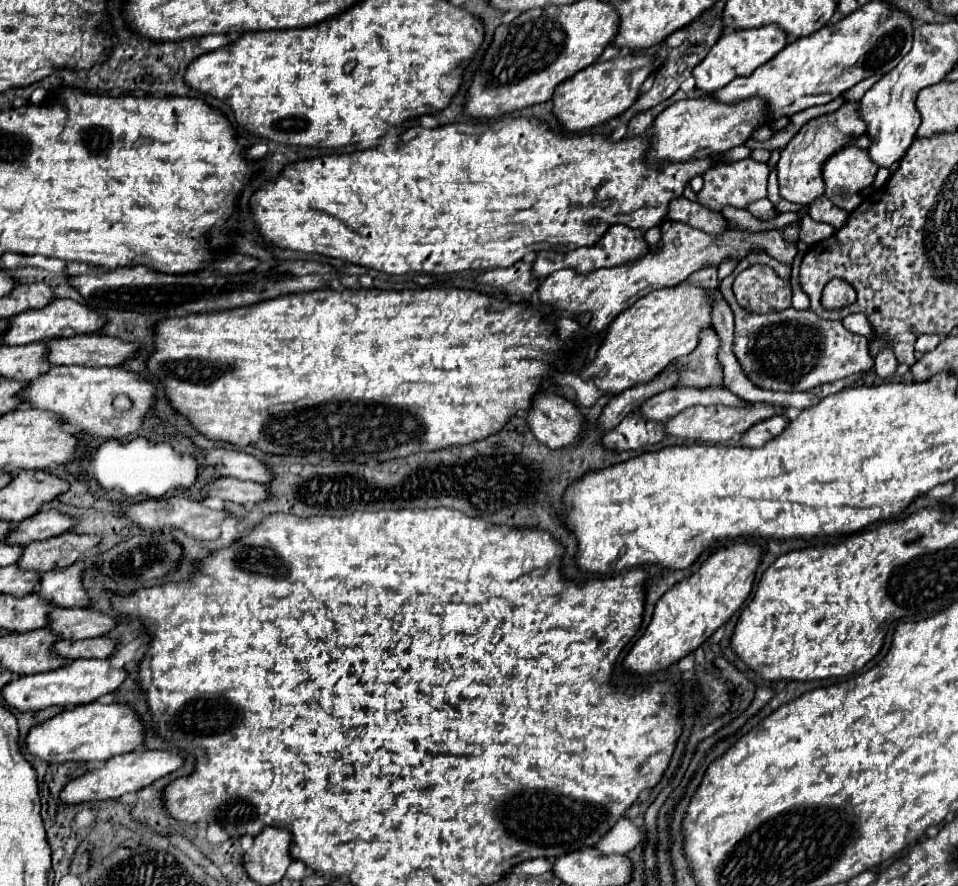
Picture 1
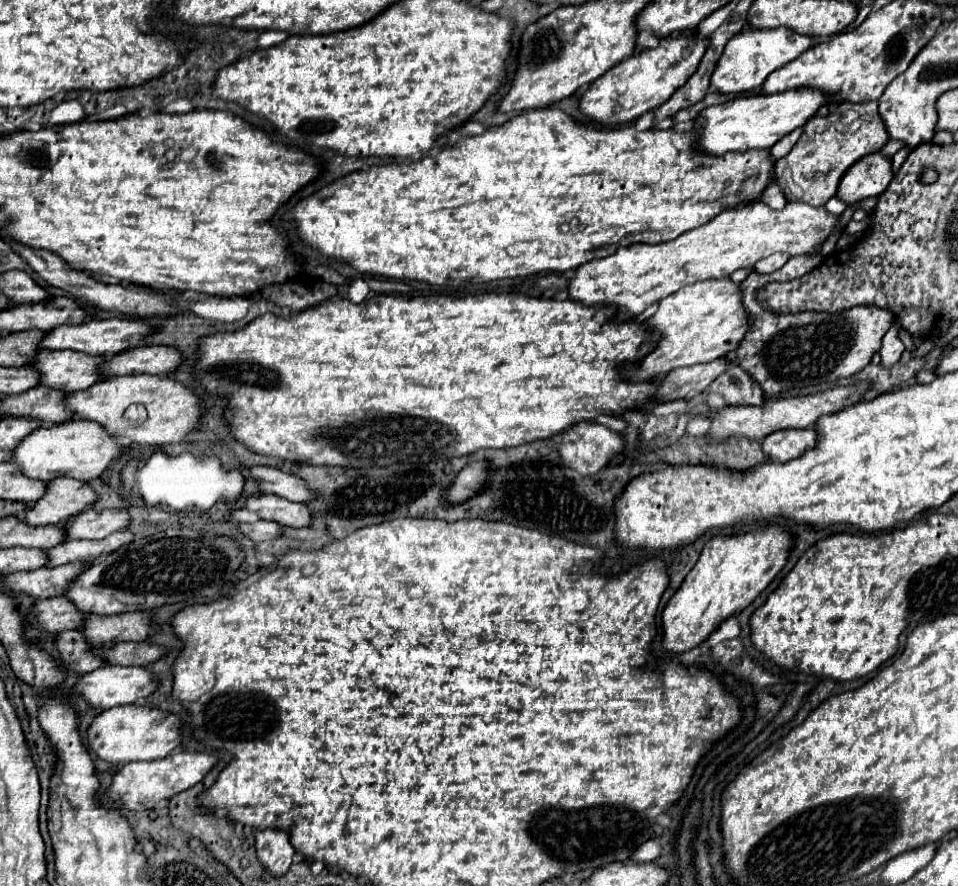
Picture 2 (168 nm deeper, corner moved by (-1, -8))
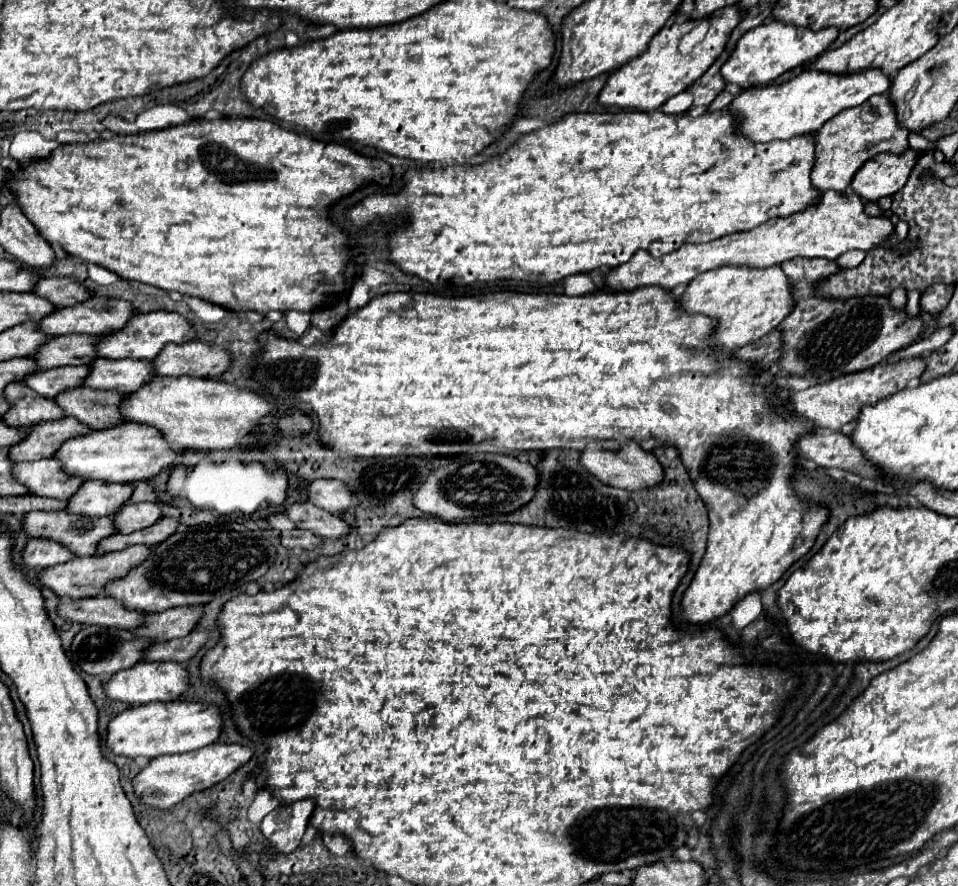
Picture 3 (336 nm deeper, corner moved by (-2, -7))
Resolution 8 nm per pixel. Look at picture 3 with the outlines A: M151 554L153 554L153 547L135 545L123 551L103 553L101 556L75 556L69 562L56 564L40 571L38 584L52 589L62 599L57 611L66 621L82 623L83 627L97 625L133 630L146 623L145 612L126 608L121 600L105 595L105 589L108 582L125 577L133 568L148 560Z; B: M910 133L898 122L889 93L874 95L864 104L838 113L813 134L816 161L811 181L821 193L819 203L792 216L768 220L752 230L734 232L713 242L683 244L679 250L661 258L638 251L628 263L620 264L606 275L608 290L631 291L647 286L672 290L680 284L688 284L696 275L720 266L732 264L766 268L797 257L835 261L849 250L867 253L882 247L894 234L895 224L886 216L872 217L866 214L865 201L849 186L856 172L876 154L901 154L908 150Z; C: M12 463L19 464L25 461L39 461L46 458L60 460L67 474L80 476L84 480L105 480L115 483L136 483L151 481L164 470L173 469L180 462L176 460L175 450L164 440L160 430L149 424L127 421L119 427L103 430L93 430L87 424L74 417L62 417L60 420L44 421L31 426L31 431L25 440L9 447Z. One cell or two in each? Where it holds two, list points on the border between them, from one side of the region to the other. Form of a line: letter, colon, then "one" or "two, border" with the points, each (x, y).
A: two, border (104, 595), (79, 599), (64, 598), (62, 600)
B: two, border (848, 189), (843, 191), (827, 189), (821, 193)
C: two, border (91, 429), (84, 435), (68, 439), (54, 456)

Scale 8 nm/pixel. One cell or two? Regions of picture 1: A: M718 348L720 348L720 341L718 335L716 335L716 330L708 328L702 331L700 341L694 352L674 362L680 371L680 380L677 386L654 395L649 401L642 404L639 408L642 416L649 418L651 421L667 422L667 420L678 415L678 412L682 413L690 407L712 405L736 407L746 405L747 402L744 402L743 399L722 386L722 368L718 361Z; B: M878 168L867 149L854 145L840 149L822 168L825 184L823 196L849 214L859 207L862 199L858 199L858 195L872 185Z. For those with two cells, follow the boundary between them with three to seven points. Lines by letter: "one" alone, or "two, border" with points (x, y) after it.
A: two, border (677, 386), (699, 387), (721, 386)
B: one

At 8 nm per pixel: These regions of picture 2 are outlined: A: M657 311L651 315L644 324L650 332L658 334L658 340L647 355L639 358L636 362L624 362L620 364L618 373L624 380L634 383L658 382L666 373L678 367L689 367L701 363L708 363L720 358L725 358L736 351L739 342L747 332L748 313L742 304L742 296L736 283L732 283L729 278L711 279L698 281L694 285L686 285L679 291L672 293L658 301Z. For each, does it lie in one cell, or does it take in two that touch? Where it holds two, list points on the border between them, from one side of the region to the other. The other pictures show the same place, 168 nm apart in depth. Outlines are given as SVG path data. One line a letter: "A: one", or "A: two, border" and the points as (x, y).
A: one

